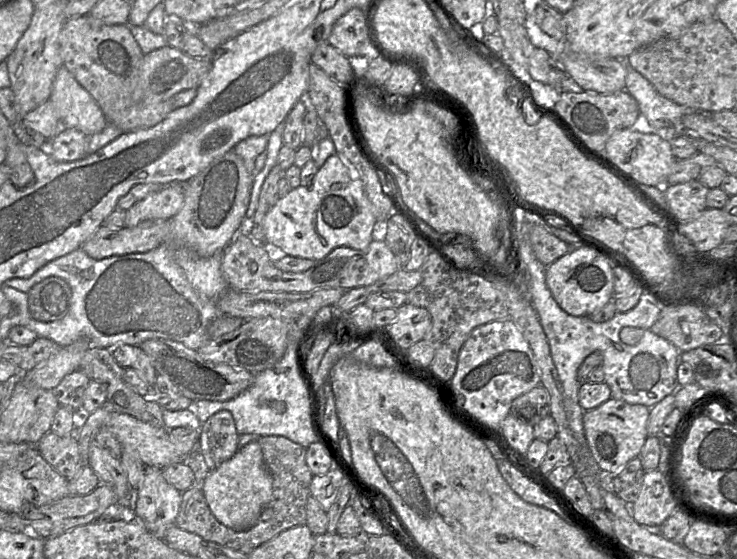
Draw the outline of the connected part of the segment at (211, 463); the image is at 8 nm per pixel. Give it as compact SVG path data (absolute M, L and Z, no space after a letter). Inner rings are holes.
M219 411L200 428L199 449L209 470L229 460L239 449L239 434L229 411Z

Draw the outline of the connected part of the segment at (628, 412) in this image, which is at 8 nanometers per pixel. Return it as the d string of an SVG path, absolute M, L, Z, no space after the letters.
M610 398L598 407L584 411L583 426L589 450L598 466L607 474L615 474L630 460L639 456L647 435L650 408Z

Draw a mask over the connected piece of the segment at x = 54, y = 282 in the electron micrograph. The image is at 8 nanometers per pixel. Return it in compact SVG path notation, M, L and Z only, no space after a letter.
M48 277L28 292L28 307L33 319L53 322L63 319L72 304L72 290L59 277Z

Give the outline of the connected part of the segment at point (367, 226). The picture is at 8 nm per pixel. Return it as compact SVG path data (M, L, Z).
M336 153L329 156L308 186L300 185L280 198L263 220L266 242L286 255L317 262L337 247L365 250L373 241L376 222L363 183L352 165Z

